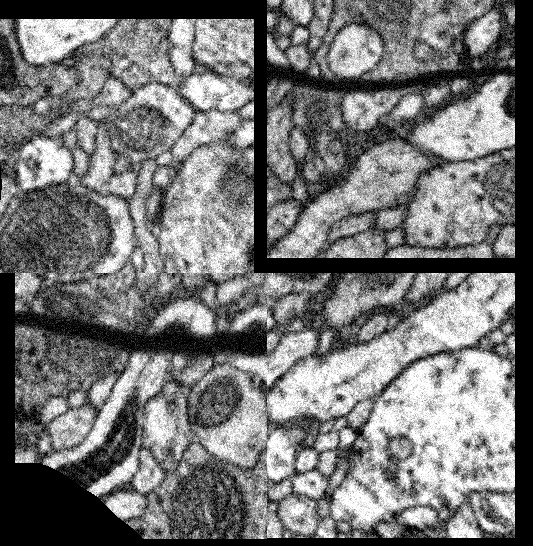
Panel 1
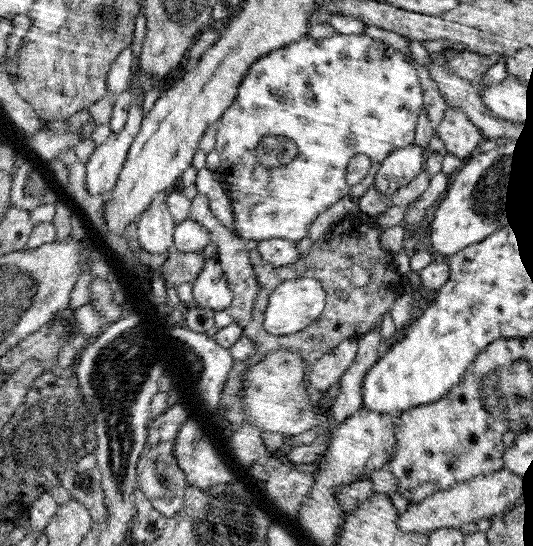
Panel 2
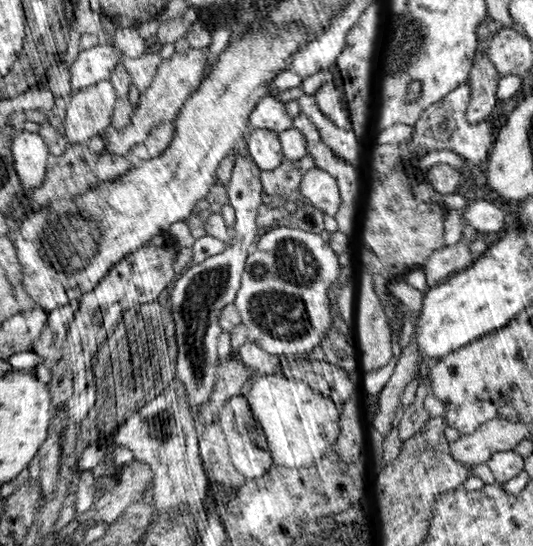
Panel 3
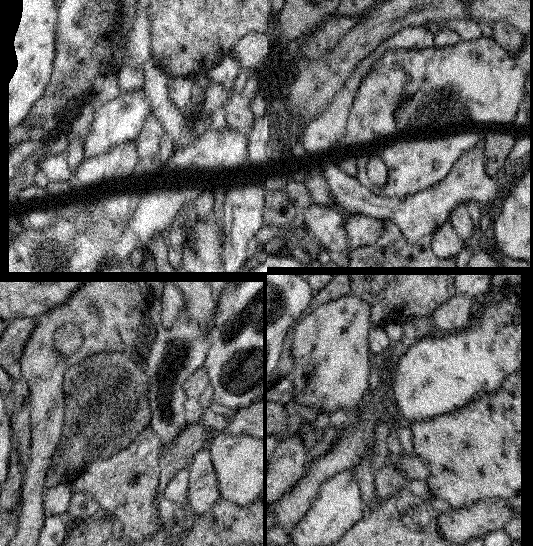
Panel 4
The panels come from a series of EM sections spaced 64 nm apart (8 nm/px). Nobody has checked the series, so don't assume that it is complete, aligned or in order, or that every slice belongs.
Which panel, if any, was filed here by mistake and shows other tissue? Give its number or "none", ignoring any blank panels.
none

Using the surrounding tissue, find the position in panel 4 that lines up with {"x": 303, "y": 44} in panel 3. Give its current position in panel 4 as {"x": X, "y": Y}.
{"x": 322, "y": 115}

